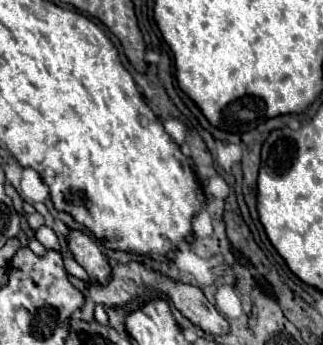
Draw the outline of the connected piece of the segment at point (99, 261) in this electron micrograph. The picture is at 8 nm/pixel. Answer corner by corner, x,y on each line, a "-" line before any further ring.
72,230
68,236
68,248
72,250
76,262
88,272
92,280
96,280
102,286
110,282
112,268
102,250
98,248
98,244
94,244
86,234

